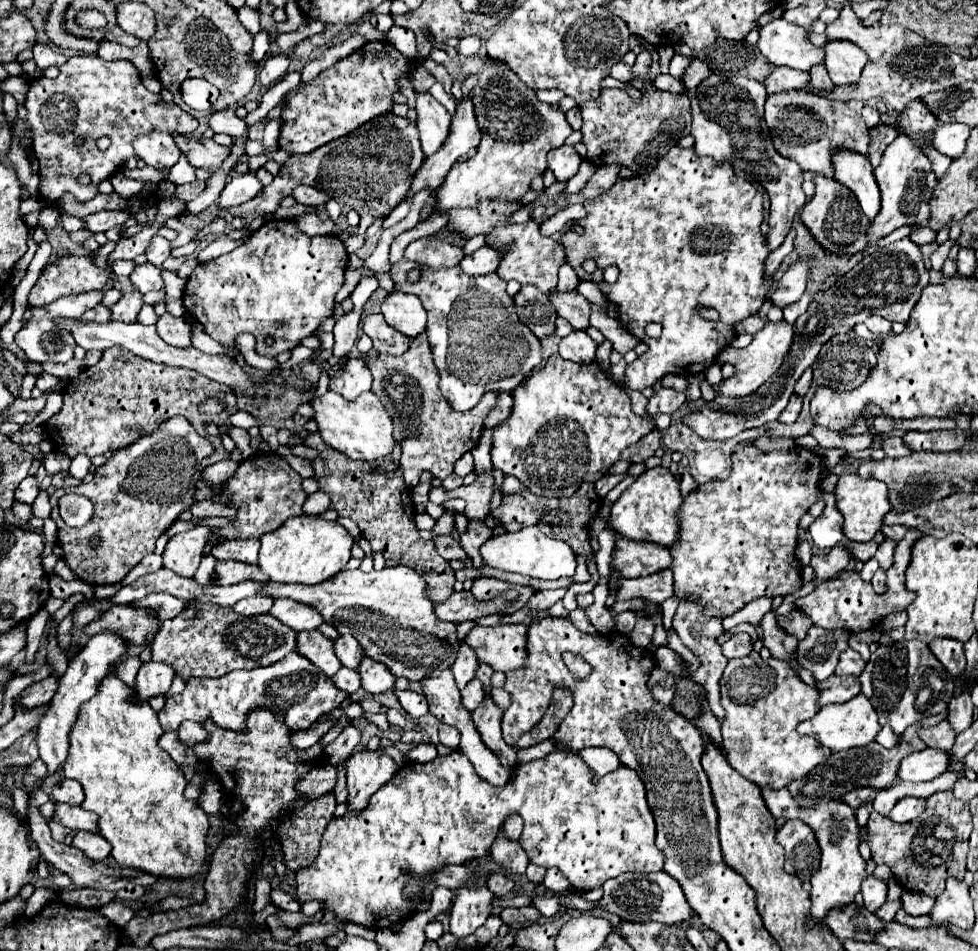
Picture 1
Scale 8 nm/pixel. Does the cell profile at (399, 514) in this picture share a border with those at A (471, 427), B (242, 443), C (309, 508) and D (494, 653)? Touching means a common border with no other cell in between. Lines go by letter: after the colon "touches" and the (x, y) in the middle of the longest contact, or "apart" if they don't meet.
A: touches (403, 477)
B: apart
C: touches (327, 495)
D: apart

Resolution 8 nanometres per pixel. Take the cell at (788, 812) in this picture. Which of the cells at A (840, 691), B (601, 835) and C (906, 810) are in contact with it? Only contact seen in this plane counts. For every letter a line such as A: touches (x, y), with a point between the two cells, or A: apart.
A: apart
B: apart
C: apart

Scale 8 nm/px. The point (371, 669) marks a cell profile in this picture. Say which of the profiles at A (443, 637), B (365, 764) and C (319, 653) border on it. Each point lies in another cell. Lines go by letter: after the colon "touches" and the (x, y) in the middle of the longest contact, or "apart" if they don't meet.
A: touches (382, 664)
B: apart
C: apart

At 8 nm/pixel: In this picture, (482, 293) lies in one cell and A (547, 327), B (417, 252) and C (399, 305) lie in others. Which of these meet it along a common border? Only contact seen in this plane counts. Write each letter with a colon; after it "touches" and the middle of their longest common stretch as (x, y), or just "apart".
A: touches (523, 322)
B: touches (438, 267)
C: touches (420, 302)

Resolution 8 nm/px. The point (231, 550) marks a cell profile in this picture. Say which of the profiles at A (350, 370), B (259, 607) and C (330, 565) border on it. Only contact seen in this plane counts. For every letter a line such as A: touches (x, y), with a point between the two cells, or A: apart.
A: apart
B: apart
C: touches (258, 551)

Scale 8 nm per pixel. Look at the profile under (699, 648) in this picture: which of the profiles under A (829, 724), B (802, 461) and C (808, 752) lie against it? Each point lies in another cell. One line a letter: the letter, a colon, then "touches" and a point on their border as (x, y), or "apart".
A: apart
B: touches (702, 608)
C: touches (719, 692)

